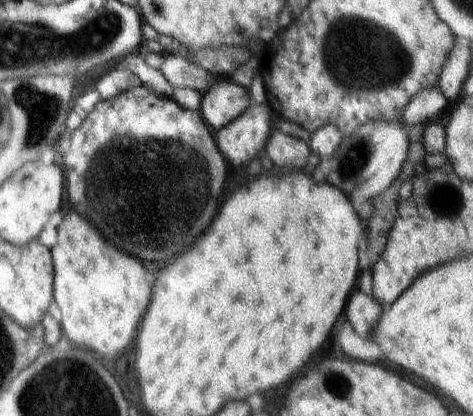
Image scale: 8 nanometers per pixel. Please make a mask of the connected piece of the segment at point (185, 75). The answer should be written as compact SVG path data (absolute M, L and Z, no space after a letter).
M167 52L164 54L164 59L165 62L159 71L165 75L170 85L174 88L177 86L189 88L203 94L213 83L222 79L197 64L189 63L183 54L176 55Z

